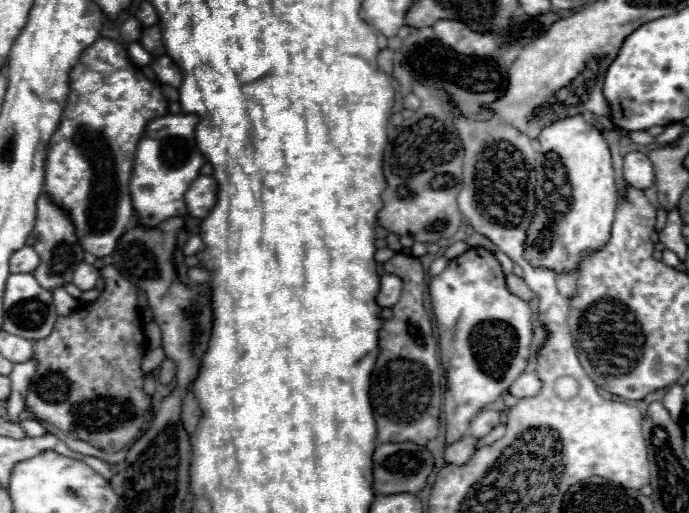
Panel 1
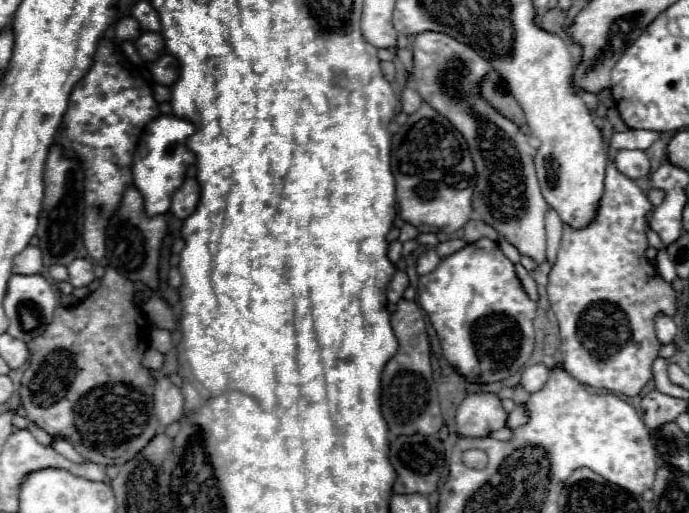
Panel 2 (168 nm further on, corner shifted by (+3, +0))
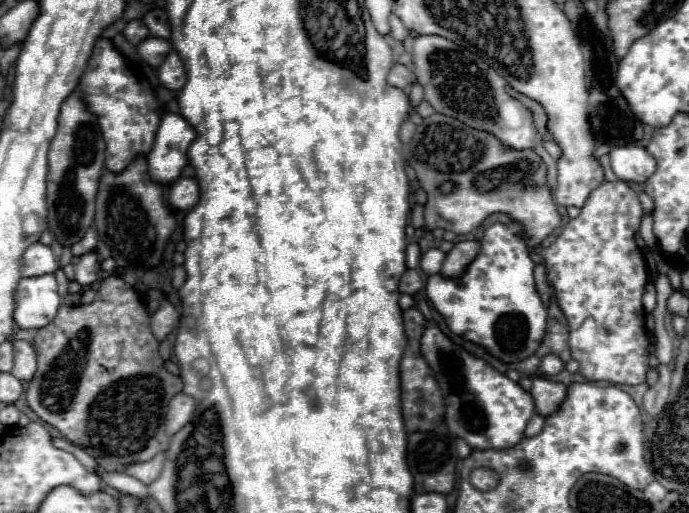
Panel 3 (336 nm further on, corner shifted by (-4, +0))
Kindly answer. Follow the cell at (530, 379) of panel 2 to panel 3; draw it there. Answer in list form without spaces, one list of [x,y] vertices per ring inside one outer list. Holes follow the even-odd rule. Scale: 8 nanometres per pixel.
[[[546,355],[546,357],[542,359],[542,363],[540,363],[540,373],[542,373],[544,377],[554,377],[554,375],[558,375],[562,369],[564,369],[564,363],[562,363],[556,355]]]

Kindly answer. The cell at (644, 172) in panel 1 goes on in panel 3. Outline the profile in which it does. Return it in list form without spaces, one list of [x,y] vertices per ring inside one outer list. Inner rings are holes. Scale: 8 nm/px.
[[[624,145],[624,147],[612,149],[610,163],[612,163],[612,171],[616,173],[616,177],[628,183],[630,181],[642,183],[656,169],[656,159],[640,145]]]

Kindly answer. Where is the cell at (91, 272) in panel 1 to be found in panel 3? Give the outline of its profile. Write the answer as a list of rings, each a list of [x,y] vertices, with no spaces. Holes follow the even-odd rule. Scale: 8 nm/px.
[[[86,253],[78,259],[78,263],[74,265],[76,271],[76,281],[80,285],[90,285],[98,279],[98,257],[96,253]]]

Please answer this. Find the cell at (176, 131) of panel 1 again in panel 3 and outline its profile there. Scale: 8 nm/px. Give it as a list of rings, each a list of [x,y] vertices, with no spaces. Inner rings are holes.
[[[166,113],[156,131],[154,147],[148,153],[148,175],[152,175],[152,179],[156,179],[156,183],[162,183],[162,185],[168,185],[180,179],[182,169],[188,165],[188,147],[194,139],[196,139],[196,131],[182,115]]]

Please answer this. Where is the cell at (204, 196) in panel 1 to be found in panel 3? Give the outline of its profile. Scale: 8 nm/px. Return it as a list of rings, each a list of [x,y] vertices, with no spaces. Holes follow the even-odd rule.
[[[178,179],[168,191],[168,203],[178,211],[190,211],[198,203],[198,183],[196,179]]]

